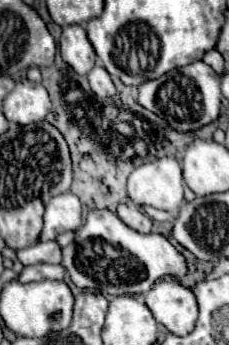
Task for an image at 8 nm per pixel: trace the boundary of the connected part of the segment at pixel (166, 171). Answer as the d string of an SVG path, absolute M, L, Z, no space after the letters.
M164 156L138 166L128 176L128 194L136 206L174 212L184 200L184 178L176 158Z

